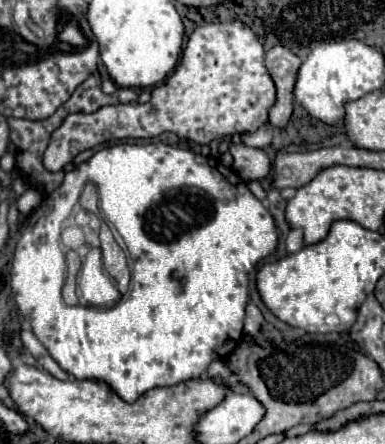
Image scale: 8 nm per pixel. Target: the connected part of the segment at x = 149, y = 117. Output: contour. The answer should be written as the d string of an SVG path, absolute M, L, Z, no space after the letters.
M241 21L229 23L207 23L195 27L189 35L187 45L183 49L183 57L177 69L157 87L151 91L151 101L145 105L109 105L91 115L75 113L63 121L63 125L51 135L51 143L45 151L43 163L49 171L61 171L67 163L75 159L81 151L101 145L103 141L113 139L151 139L165 131L175 133L179 139L195 141L199 145L207 145L213 139L221 139L223 135L235 133L253 133L261 125L267 123L269 107L275 103L275 85L263 65L263 45L251 31L251 27L243 25Z

